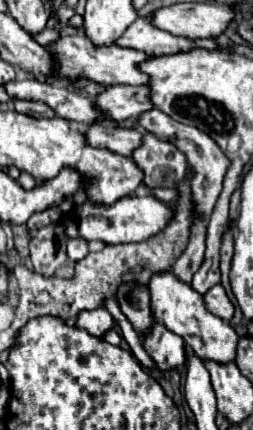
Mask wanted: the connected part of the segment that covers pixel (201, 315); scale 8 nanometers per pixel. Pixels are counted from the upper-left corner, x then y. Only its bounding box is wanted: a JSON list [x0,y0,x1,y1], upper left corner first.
[148,271,236,363]

